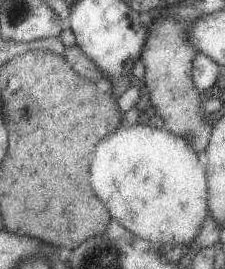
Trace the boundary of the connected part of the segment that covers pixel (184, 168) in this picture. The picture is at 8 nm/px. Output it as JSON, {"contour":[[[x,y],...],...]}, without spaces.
{"contour":[[[140,123],[131,127],[122,125],[116,133],[102,139],[92,155],[92,187],[104,201],[111,217],[120,221],[134,235],[156,245],[188,246],[192,250],[191,245],[209,215],[207,171],[198,162],[198,154],[184,138],[170,133],[164,127],[154,129]]]}

